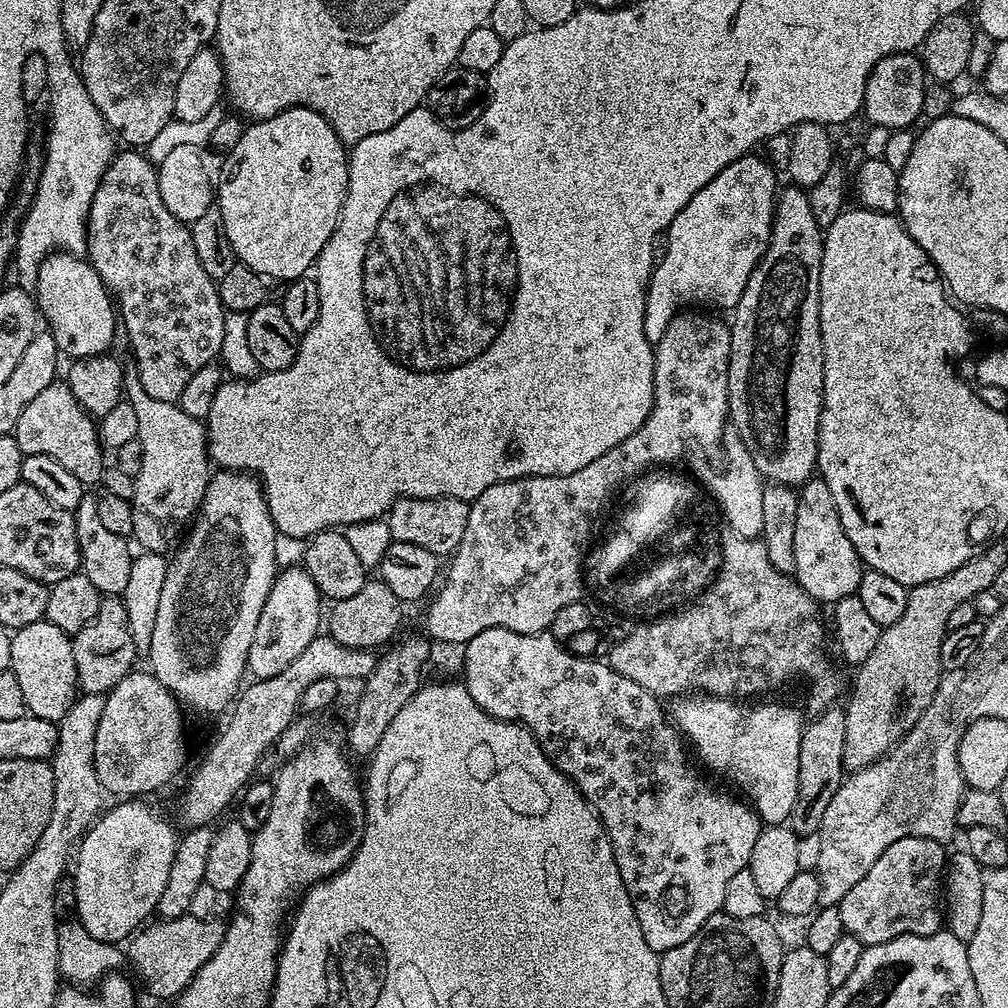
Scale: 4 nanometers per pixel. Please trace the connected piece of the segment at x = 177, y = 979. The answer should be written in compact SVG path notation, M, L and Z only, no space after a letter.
M187 914L176 919L156 920L131 937L129 963L132 962L135 972L154 997L175 999L196 976L198 969L213 956L227 928L227 921L218 917L204 919Z

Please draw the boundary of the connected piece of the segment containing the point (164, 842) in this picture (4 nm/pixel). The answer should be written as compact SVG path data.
M128 798L117 803L120 804L117 808L109 807L84 833L78 845L74 856L74 912L82 927L90 930L90 938L127 941L149 919L147 916L156 912L162 890L166 890L178 832L172 829L171 819L168 821L144 803L148 802Z

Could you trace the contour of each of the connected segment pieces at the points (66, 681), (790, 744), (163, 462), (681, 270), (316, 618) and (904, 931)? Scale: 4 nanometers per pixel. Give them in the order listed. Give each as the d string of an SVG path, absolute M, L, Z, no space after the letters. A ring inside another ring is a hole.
M39 620L30 626L22 626L11 633L10 658L11 672L18 678L18 687L31 715L47 720L59 721L76 701L78 685L72 636L58 630L49 620Z
M688 694L673 704L676 705L670 708L671 719L690 745L695 759L701 765L704 763L714 775L733 780L765 825L785 823L794 810L798 796L798 746L802 742L806 723L805 717L800 717L799 710L788 704L756 704L753 708L747 708L744 705L747 703L739 699L707 694Z
M125 359L123 365L124 396L127 404L134 406L134 414L138 417L136 440L140 444L140 469L135 469L134 472L136 486L130 501L134 519L132 536L143 551L164 554L168 552L168 548L173 549L181 539L185 526L195 517L204 500L210 479L208 434L205 425L192 420L190 414L181 410L179 403L162 402L159 398L150 398L150 394L146 394L135 360Z
M749 154L730 162L730 166L710 178L710 182L706 182L706 186L702 186L702 190L698 190L698 194L694 194L686 206L682 206L674 222L670 222L663 241L664 253L661 256L659 253L652 279L648 282L648 291L644 293L644 329L652 345L655 346L662 334L666 334L666 326L670 326L677 314L693 306L703 306L708 310L732 310L742 298L742 290L746 290L750 274L754 274L758 262L764 257L764 251L768 249L778 195L776 172L771 168L773 165L763 155L756 155Z
M303 568L283 569L277 575L274 586L266 598L266 606L262 606L262 614L258 614L258 626L254 629L254 642L250 642L247 671L255 679L274 678L274 674L286 670L314 638L322 632L322 597L318 586L314 586L314 578Z
M898 838L894 846L890 846L870 866L866 878L857 882L839 902L842 914L842 926L847 935L858 938L864 945L881 944L890 942L899 936L929 936L942 928L942 881L946 876L946 851L945 845L939 840L930 838Z

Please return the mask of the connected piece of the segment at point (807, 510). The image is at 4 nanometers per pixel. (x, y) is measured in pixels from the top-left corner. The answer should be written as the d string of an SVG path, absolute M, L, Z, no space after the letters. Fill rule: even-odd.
M819 478L807 480L798 488L794 566L794 578L802 590L806 590L806 594L824 606L835 606L842 598L857 595L860 580L866 571L854 550L854 542L850 542L850 538L846 538L846 530L842 530L842 518L838 518L838 506L834 506L834 494L830 494L830 486L826 486L826 482Z

